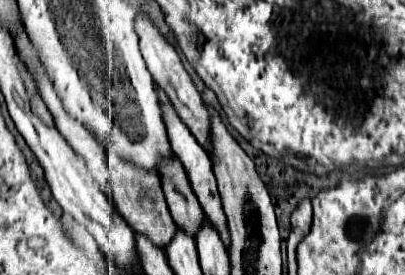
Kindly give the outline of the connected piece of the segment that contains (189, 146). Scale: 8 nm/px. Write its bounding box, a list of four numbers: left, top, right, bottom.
[158,90,228,244]

